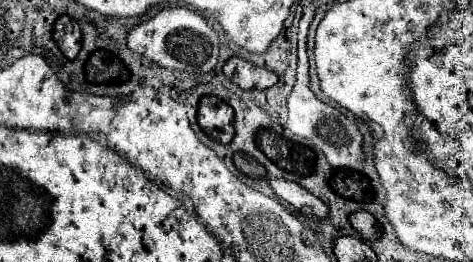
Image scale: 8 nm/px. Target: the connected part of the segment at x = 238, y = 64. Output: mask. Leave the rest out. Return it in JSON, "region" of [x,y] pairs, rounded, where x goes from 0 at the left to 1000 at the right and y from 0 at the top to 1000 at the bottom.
{"region":[[[490,218],[474,248],[474,286],[507,340],[567,340],[588,317],[588,286],[562,256],[545,256],[520,225]]]}

